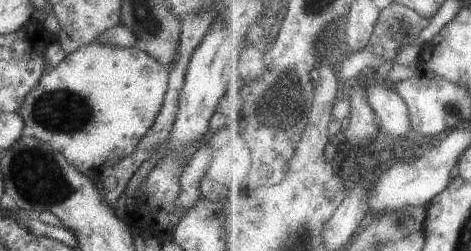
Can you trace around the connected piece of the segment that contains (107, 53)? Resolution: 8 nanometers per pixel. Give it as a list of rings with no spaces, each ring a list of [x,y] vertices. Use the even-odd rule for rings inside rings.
[[[95,41],[69,52],[55,66],[47,65],[18,113],[23,117],[26,132],[48,142],[76,169],[87,174],[92,168],[113,166],[136,151],[141,137],[151,128],[159,114],[167,89],[166,66],[143,48],[109,46]]]

